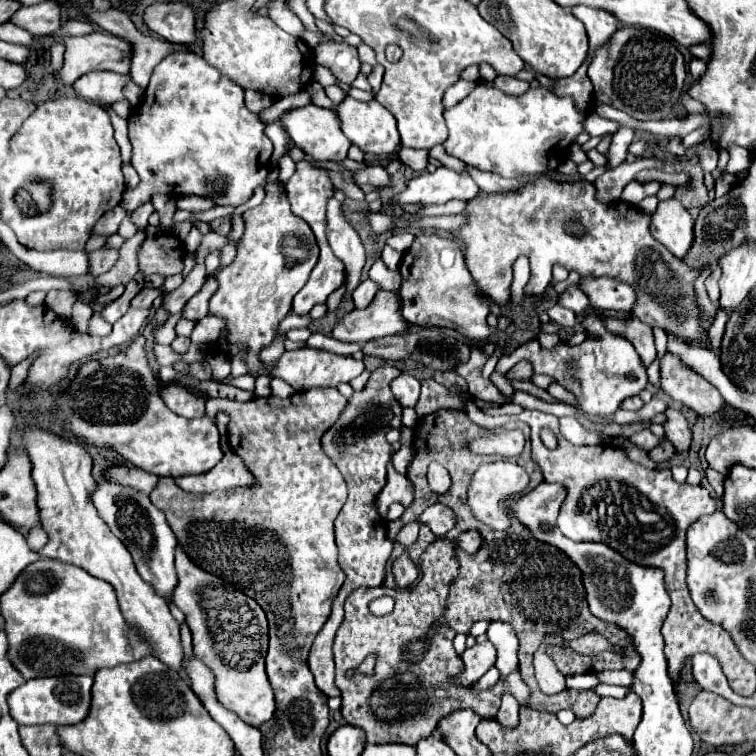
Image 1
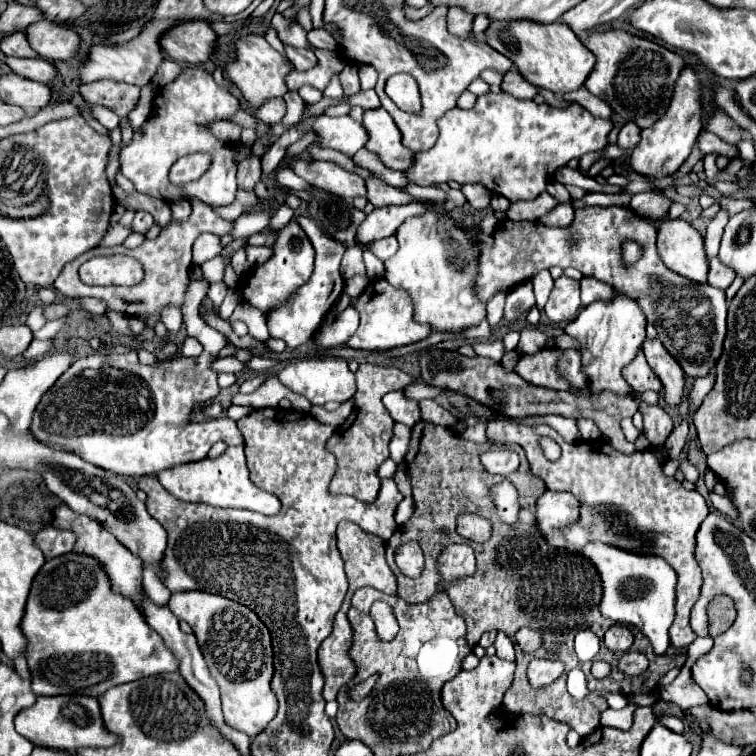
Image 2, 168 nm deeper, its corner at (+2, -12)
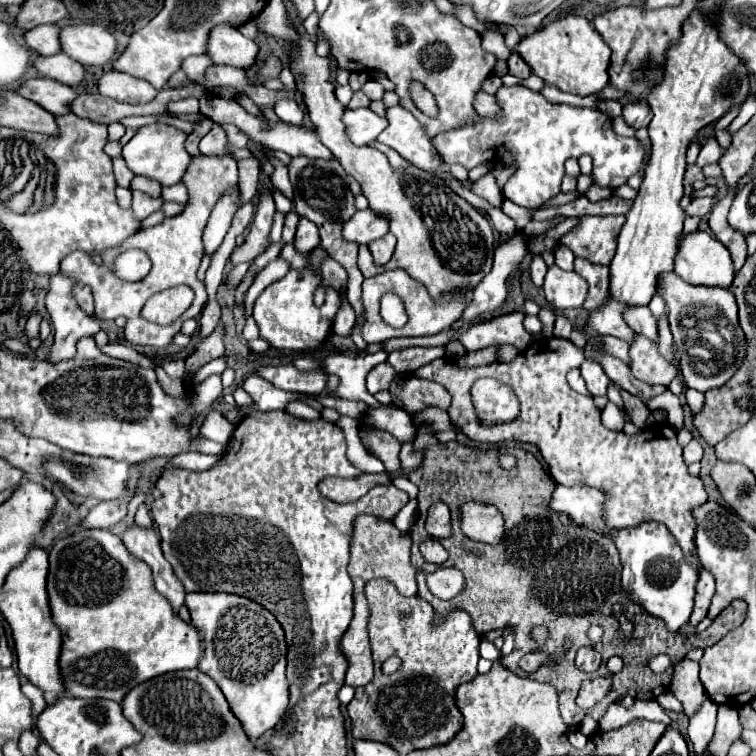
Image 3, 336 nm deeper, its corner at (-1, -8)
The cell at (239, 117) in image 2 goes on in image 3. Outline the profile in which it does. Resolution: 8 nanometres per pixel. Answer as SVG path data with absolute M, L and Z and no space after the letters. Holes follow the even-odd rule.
M184 98L178 102L170 102L168 110L176 112L176 114L198 114L200 112L198 110L198 98Z

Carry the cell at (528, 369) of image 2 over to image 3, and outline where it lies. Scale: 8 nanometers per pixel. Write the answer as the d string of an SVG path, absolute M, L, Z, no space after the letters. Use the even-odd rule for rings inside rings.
M538 338L536 344L530 344L530 348L526 348L522 354L516 356L516 360L512 362L494 362L494 364L486 364L486 366L478 366L478 368L460 368L456 364L454 358L438 358L432 360L430 364L424 364L422 368L414 370L412 376L424 378L424 380L434 380L434 382L442 382L448 392L452 394L452 404L448 408L448 416L450 422L454 426L454 430L464 432L470 440L474 442L486 442L486 444L498 444L498 442L508 442L508 440L516 440L516 442L530 442L536 444L546 460L546 464L550 466L550 472L554 476L554 480L562 486L576 486L576 484L586 484L586 486L596 486L602 488L608 494L608 502L606 502L606 524L610 528L626 528L626 526L636 526L644 520L656 520L662 522L664 526L670 528L670 532L676 536L678 544L684 548L688 562L698 570L698 584L696 584L696 598L694 598L694 612L690 616L690 624L696 626L706 614L708 614L708 606L710 600L714 596L714 576L704 570L700 566L700 562L694 558L694 530L696 530L696 522L692 520L692 506L700 506L708 500L704 484L698 476L692 476L682 460L682 446L676 440L676 430L672 430L670 424L660 422L656 426L644 428L640 434L634 436L626 436L624 432L616 432L616 430L608 430L602 420L600 420L600 410L596 408L592 396L582 396L578 392L574 392L568 382L566 382L566 372L570 372L572 368L580 366L584 362L584 354L582 348L576 348L570 340L562 340L562 338ZM482 376L492 376L496 380L504 380L506 384L512 386L512 390L516 392L522 412L520 412L520 420L512 422L512 424L496 424L492 428L484 428L482 424L476 424L476 412L472 412L472 402L470 402L470 388L472 382L476 378Z

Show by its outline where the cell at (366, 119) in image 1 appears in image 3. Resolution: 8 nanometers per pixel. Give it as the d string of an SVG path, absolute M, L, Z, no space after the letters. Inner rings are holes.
M402 106L388 108L386 118L388 128L378 136L378 142L394 148L412 166L426 172L438 172L442 158L432 146L426 128Z

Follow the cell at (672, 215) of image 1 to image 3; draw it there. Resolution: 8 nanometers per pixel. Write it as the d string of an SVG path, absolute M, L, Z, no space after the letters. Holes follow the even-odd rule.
M692 232L680 240L674 272L694 286L730 288L734 264L724 244L706 232Z

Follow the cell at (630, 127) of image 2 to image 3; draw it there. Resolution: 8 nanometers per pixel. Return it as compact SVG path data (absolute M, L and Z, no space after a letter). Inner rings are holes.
M644 100L626 102L622 108L622 118L626 120L626 124L630 124L634 128L642 128L642 126L648 126L650 124L652 110L650 110L648 102Z

